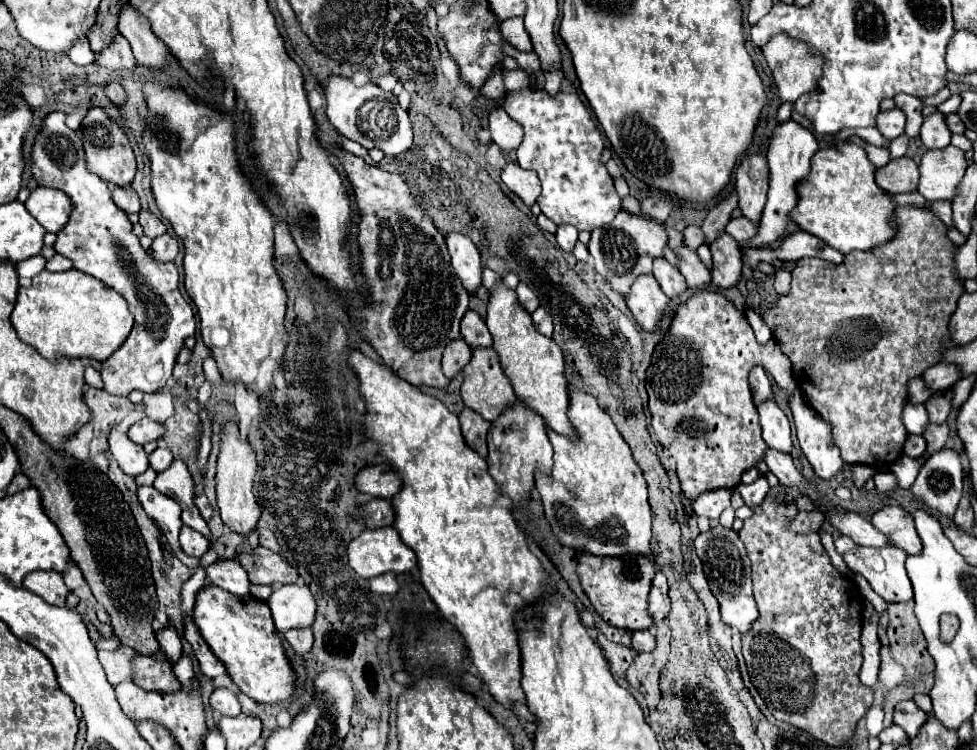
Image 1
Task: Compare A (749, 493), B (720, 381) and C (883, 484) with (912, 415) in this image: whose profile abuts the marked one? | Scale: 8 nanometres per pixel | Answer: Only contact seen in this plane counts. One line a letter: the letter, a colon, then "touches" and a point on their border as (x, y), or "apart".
A: apart
B: apart
C: apart

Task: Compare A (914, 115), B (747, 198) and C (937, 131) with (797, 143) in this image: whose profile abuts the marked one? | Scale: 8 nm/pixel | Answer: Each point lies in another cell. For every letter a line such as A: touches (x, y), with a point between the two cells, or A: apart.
A: apart
B: touches (768, 185)
C: apart

